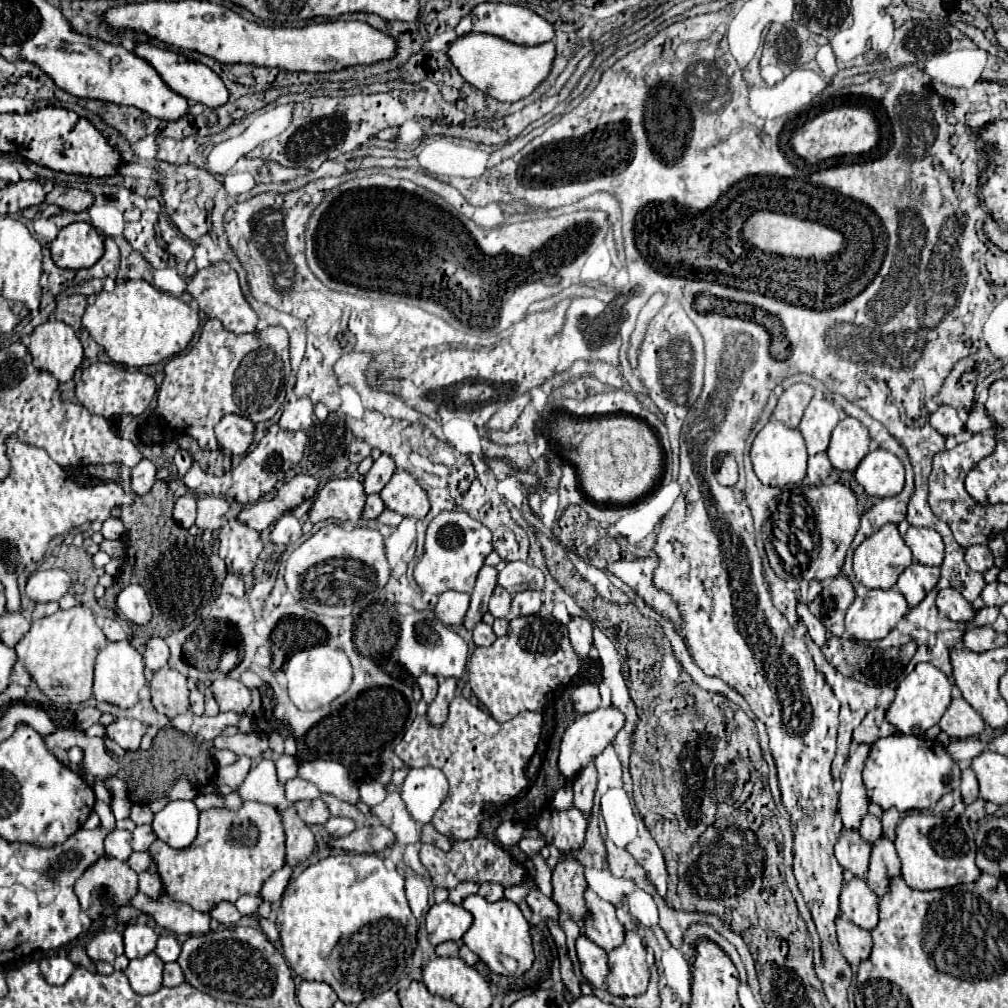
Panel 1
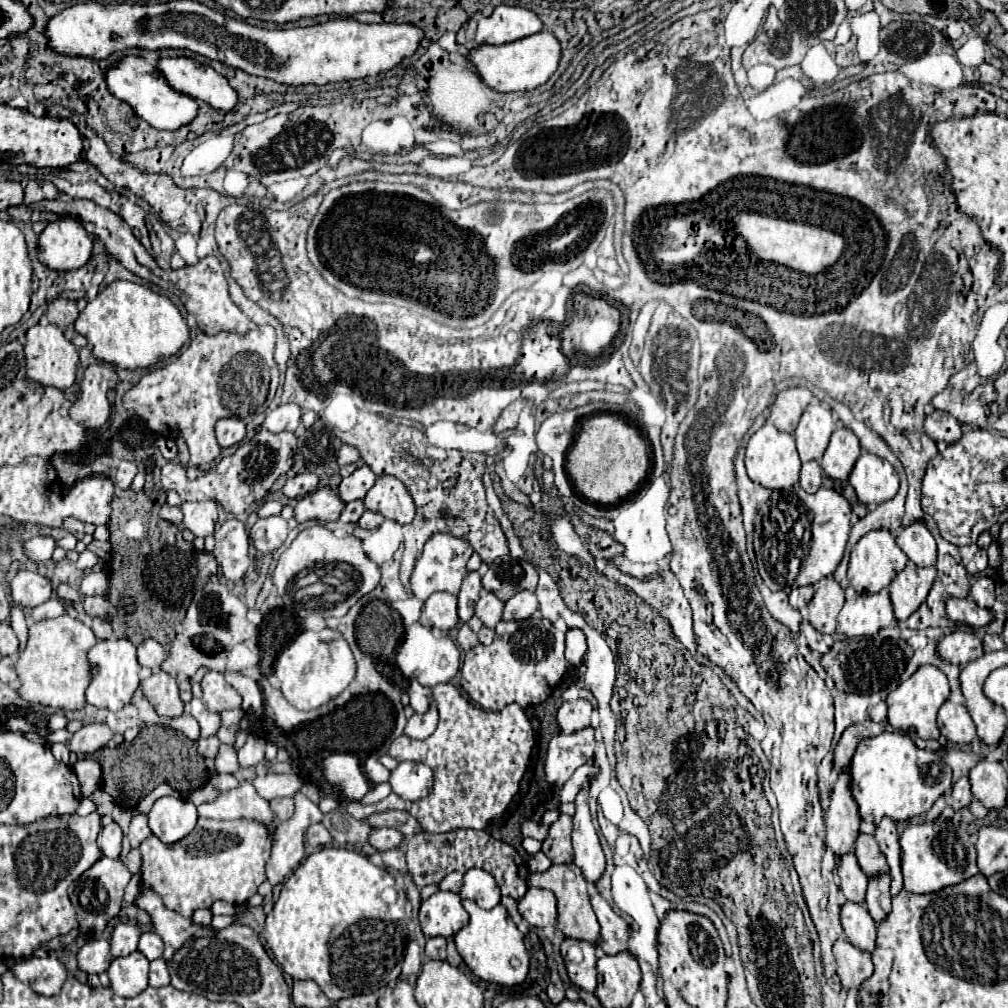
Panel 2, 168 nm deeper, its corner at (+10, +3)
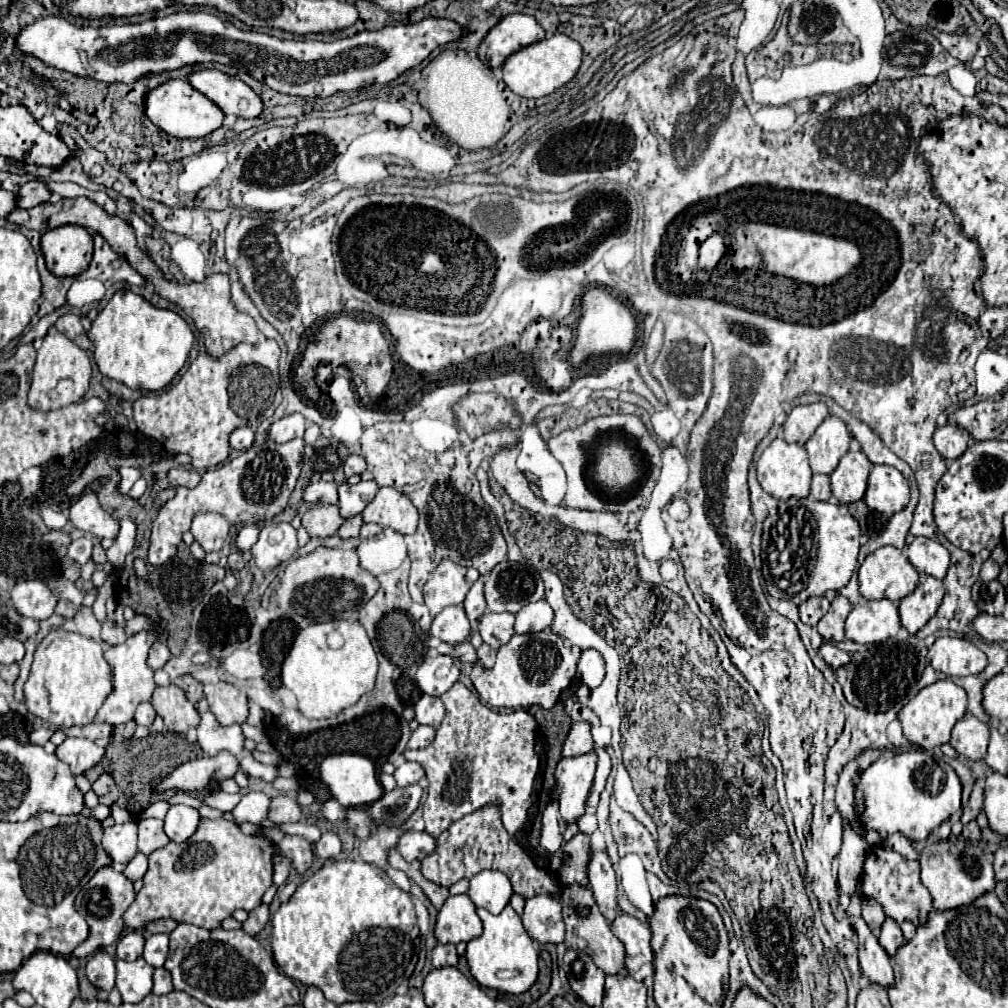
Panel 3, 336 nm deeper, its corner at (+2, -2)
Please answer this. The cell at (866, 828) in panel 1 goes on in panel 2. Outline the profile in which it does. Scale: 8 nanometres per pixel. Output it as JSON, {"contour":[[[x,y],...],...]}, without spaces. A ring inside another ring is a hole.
{"contour":[[[859,834],[857,842],[855,842],[855,856],[857,856],[861,870],[867,874],[867,878],[881,876],[881,872],[889,870],[889,864],[885,860],[885,856],[881,854],[873,836]]]}

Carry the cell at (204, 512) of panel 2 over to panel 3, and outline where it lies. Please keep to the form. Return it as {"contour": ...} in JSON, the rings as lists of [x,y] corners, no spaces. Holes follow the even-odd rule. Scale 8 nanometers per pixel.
{"contour":[[[199,511],[193,517],[191,533],[205,551],[221,551],[225,539],[229,537],[229,521],[219,513]]]}

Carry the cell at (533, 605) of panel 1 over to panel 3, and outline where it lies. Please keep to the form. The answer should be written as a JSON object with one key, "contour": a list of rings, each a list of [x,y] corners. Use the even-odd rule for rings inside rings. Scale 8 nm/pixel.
{"contour":[[[545,599],[527,603],[521,611],[515,613],[515,633],[533,633],[541,631],[553,621],[553,609]]]}

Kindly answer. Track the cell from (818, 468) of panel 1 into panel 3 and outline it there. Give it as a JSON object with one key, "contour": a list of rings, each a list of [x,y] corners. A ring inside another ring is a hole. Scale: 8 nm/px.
{"contour":[[[813,475],[811,481],[811,497],[819,501],[829,501],[831,499],[831,483],[829,475]]]}

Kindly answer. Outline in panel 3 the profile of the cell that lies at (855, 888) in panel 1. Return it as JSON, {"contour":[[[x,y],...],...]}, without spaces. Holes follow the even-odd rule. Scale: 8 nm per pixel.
{"contour":[[[859,917],[853,921],[853,929],[859,939],[859,965],[869,981],[877,981],[885,987],[893,985],[893,969],[889,963],[887,951],[881,947],[877,935],[867,927],[867,923]]]}

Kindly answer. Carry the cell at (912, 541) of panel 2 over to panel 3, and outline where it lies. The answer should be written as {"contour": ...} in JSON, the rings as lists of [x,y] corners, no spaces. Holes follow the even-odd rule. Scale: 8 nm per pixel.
{"contour":[[[915,537],[913,543],[905,547],[905,555],[919,573],[933,575],[937,579],[943,579],[949,569],[949,551],[929,537]]]}

